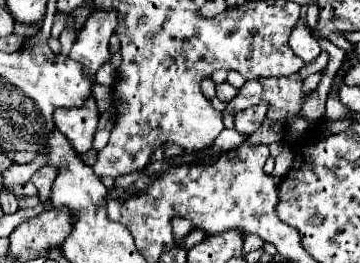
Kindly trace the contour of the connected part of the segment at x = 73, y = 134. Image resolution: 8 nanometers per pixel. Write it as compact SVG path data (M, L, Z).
M87 97L83 107L55 109L53 121L55 121L55 129L69 139L71 147L77 153L85 153L91 149L93 135L99 123L99 113L93 97Z

